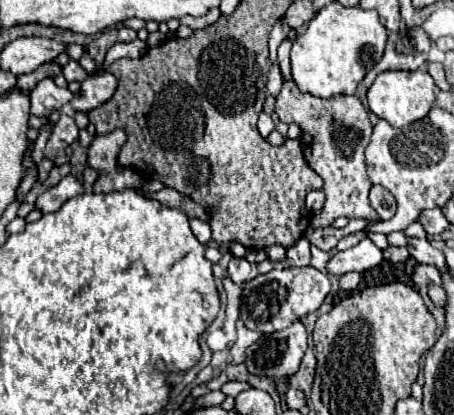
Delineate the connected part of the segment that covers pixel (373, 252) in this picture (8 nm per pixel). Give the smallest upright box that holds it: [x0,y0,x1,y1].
[327,238,383,276]

